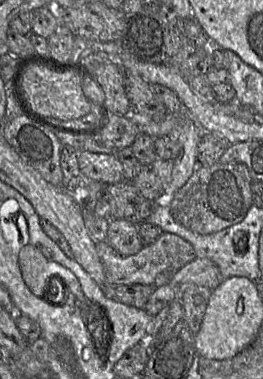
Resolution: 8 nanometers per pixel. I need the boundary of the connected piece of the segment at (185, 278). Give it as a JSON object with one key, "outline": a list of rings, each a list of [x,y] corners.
{"outline":[[[196,258],[178,270],[169,281],[173,286],[196,284],[213,291],[222,282],[222,276],[215,263],[207,258]]]}

